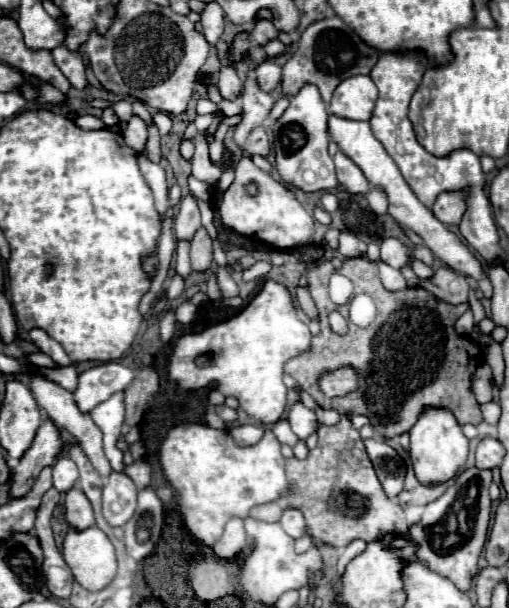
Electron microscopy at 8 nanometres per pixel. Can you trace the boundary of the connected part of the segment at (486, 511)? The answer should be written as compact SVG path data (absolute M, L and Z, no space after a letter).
M467 468L455 478L445 494L425 506L421 522L409 528L409 534L419 540L419 562L425 564L429 570L449 578L463 592L471 588L473 576L479 572L477 562L487 540L487 528L491 518L491 480L491 470Z

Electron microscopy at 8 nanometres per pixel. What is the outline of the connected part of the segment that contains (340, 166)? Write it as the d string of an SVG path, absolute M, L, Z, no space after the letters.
M339 150L333 156L333 160L335 160L335 170L337 170L339 184L343 188L347 188L351 194L365 194L371 188L367 178L365 178L365 174L361 172L361 168L347 154L343 154Z

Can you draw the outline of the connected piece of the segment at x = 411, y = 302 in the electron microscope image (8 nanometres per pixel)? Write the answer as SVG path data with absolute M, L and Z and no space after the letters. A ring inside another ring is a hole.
M365 256L347 258L341 268L333 268L329 260L313 262L307 272L307 288L315 300L319 310L321 332L313 336L309 350L291 358L285 364L285 372L291 374L303 390L307 390L321 408L337 410L339 414L365 414L371 418L371 424L385 438L399 436L401 432L411 430L419 412L427 404L451 408L459 420L459 424L471 422L479 424L481 408L471 390L471 376L477 366L483 364L481 348L467 336L455 332L455 322L465 314L469 304L447 304L433 296L431 292L415 286L403 288L397 292L385 290L379 278L379 268ZM333 272L347 276L355 284L355 294L369 294L377 304L377 322L371 322L367 328L355 328L349 324L349 332L345 336L337 336L331 332L327 316L331 310L339 310L347 316L347 306L337 306L331 302L327 294L327 284ZM375 344L381 344L381 358L375 358ZM339 366L355 366L359 370L361 388L345 398L325 398L317 390L317 374L325 370L333 370Z

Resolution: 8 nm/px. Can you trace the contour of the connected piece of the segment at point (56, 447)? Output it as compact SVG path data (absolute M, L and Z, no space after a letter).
M45 418L35 434L31 448L15 464L15 480L11 480L11 496L23 496L31 488L31 480L39 476L45 466L51 466L63 452L61 430L51 418Z

